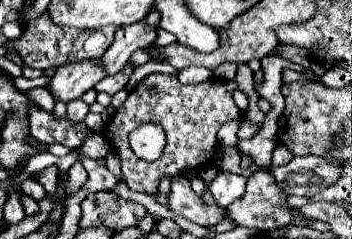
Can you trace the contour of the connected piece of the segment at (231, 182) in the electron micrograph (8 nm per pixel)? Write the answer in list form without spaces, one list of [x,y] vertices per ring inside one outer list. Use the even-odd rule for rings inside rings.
[[[220,172],[214,182],[210,184],[210,192],[214,194],[218,206],[228,206],[234,200],[238,200],[244,194],[246,188],[246,176],[240,174],[228,174],[228,172]]]

